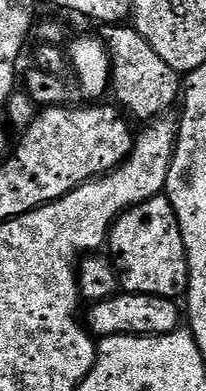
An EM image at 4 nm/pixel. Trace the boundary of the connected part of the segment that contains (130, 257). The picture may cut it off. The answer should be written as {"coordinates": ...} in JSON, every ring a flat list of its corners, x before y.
{"coordinates":[[162,194,128,208,109,231,107,252,119,273,119,284,126,293,162,296,177,300,189,291,189,263,183,234,168,196]]}

